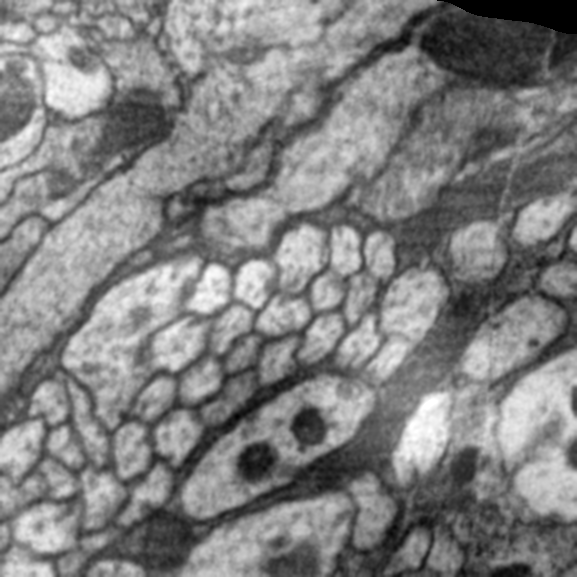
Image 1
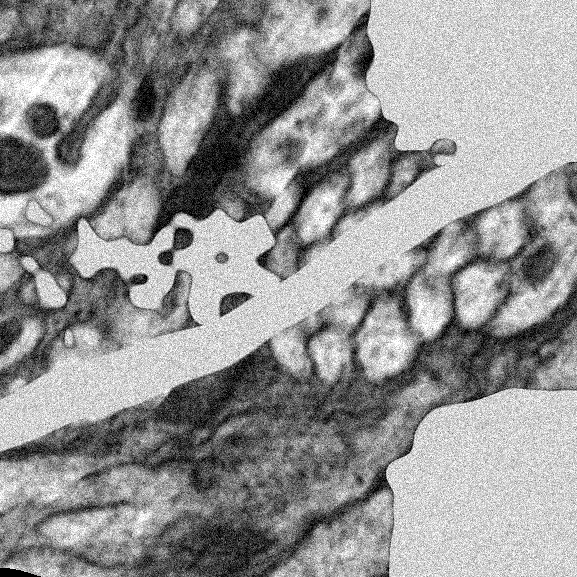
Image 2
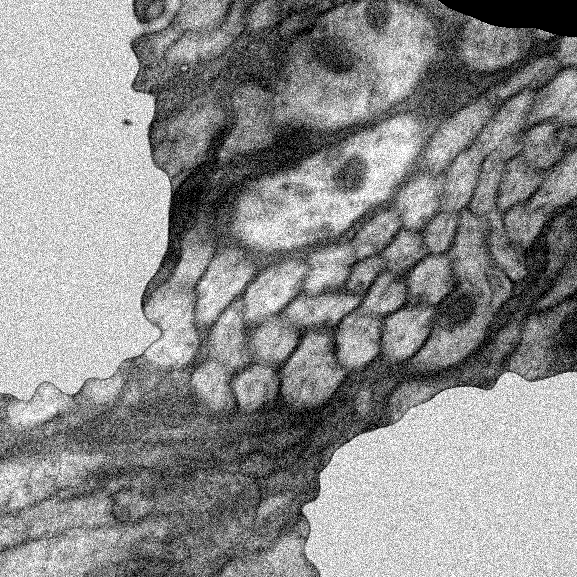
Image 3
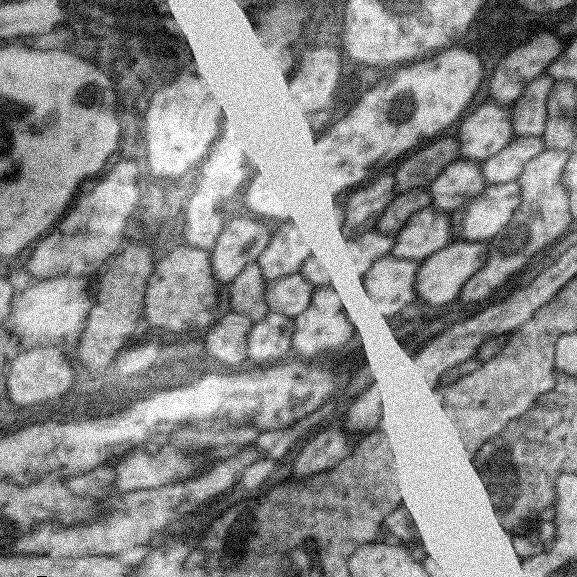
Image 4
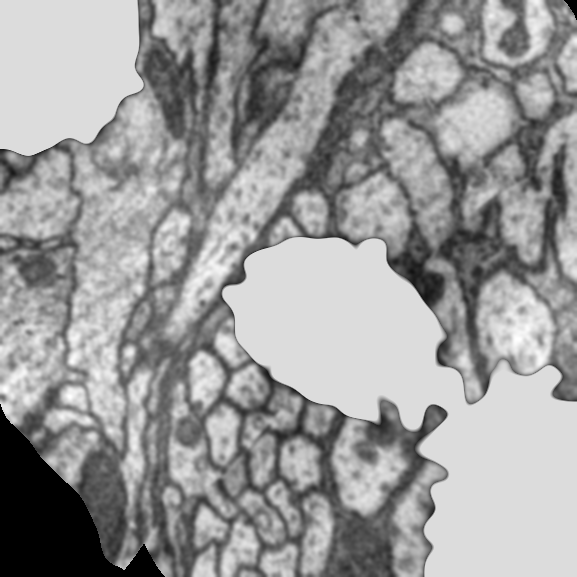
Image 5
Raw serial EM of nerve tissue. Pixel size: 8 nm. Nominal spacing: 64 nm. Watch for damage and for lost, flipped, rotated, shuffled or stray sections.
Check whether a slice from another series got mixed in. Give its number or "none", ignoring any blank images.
none

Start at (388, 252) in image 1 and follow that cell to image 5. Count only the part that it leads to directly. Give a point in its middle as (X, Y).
(311, 209)

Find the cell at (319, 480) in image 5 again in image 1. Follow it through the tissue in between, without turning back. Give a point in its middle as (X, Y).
(175, 437)

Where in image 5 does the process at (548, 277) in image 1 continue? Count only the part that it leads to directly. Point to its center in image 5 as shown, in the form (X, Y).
(534, 95)

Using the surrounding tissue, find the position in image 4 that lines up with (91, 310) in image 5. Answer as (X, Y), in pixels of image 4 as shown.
(489, 411)

